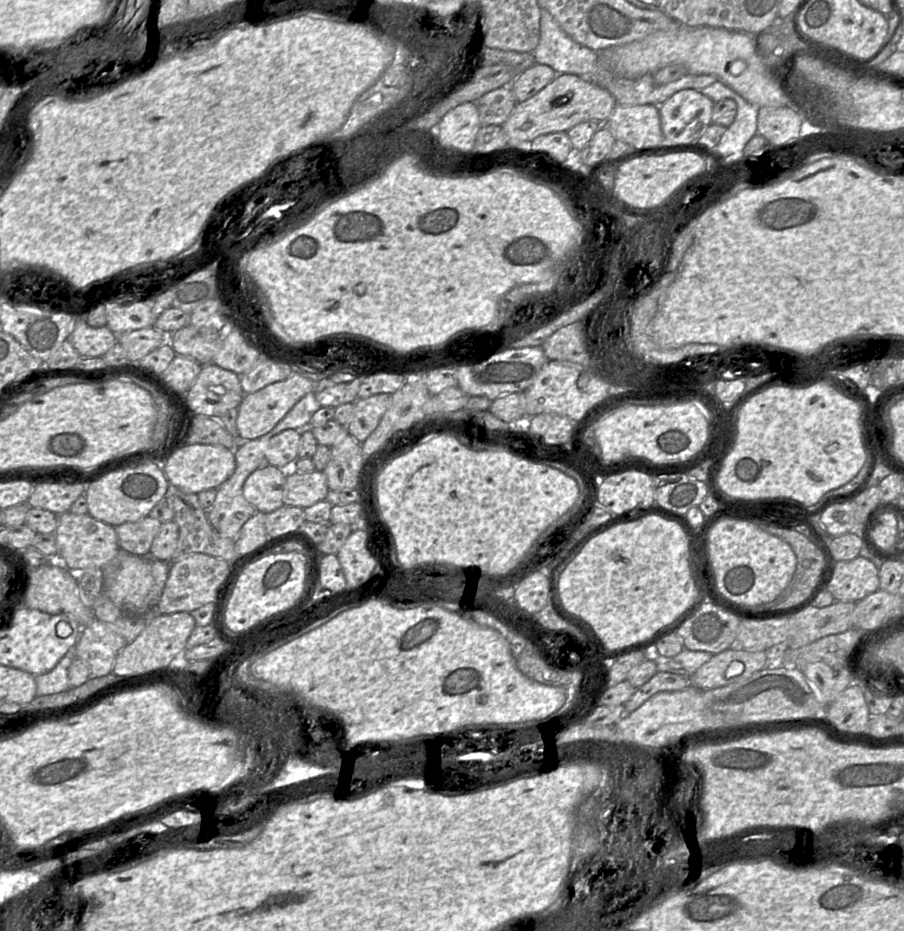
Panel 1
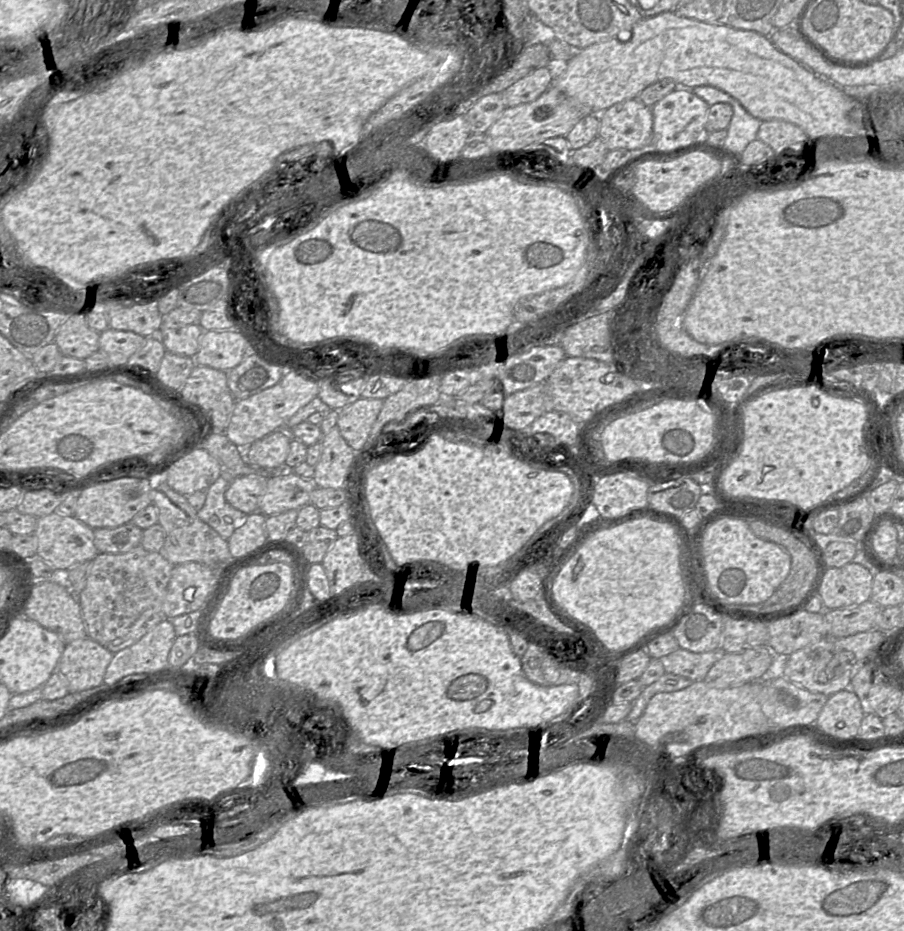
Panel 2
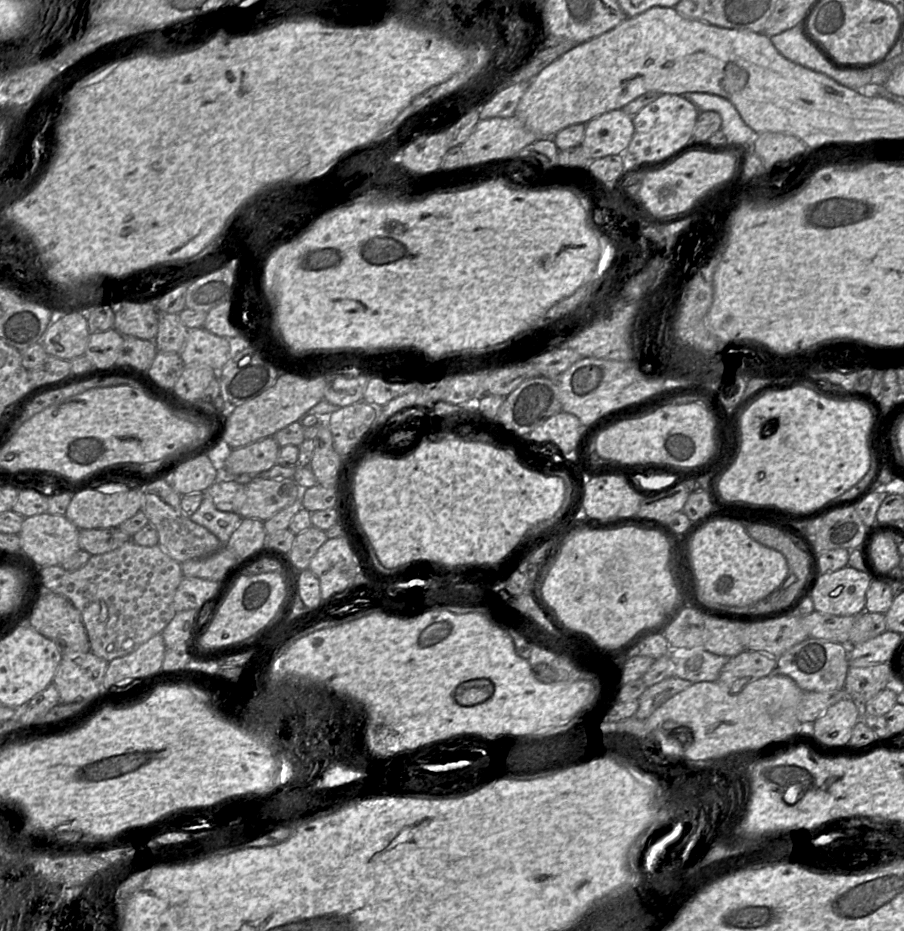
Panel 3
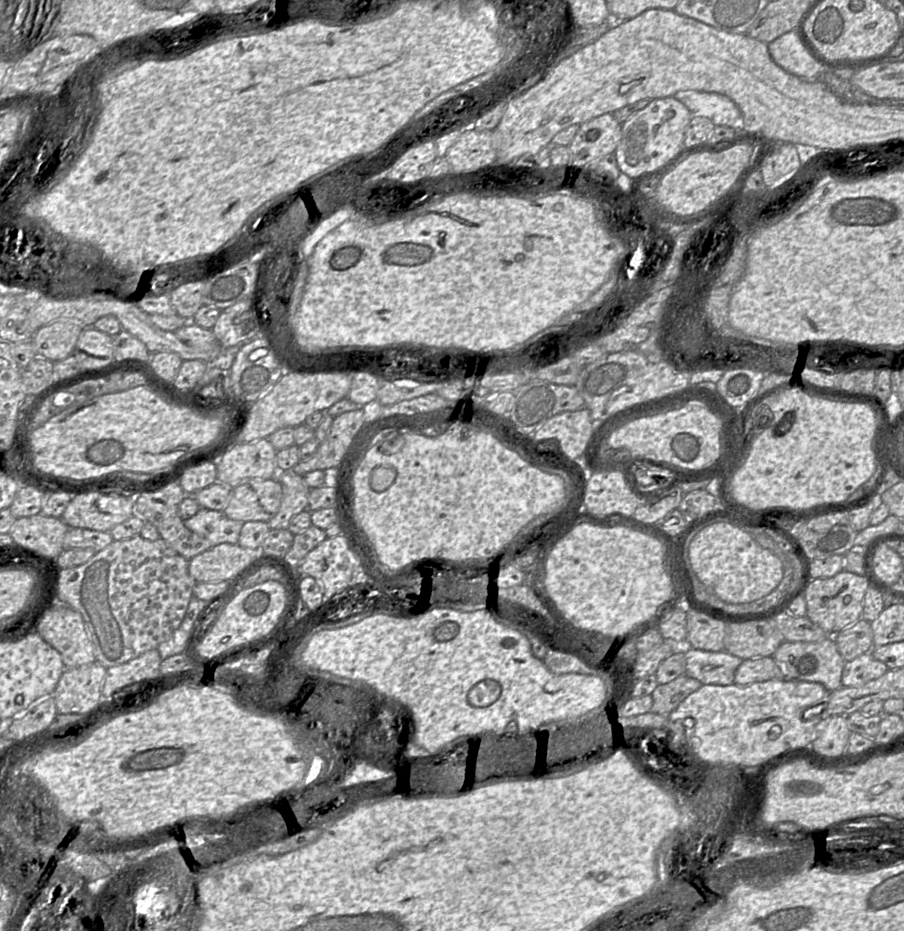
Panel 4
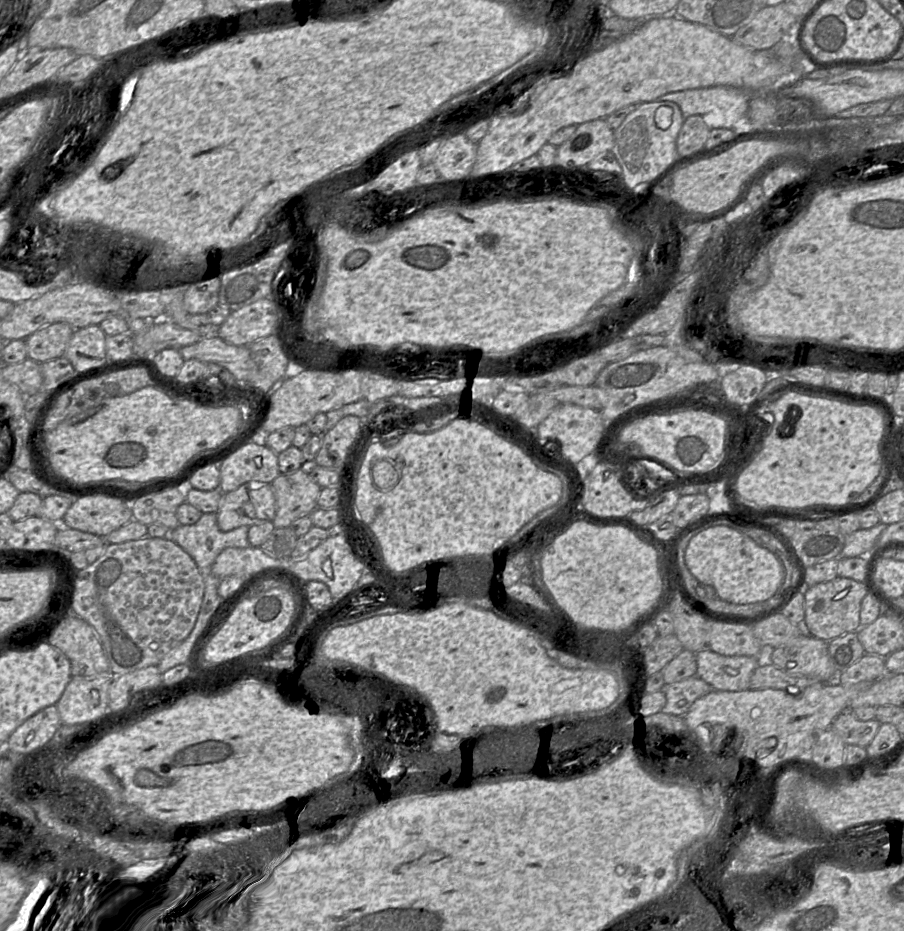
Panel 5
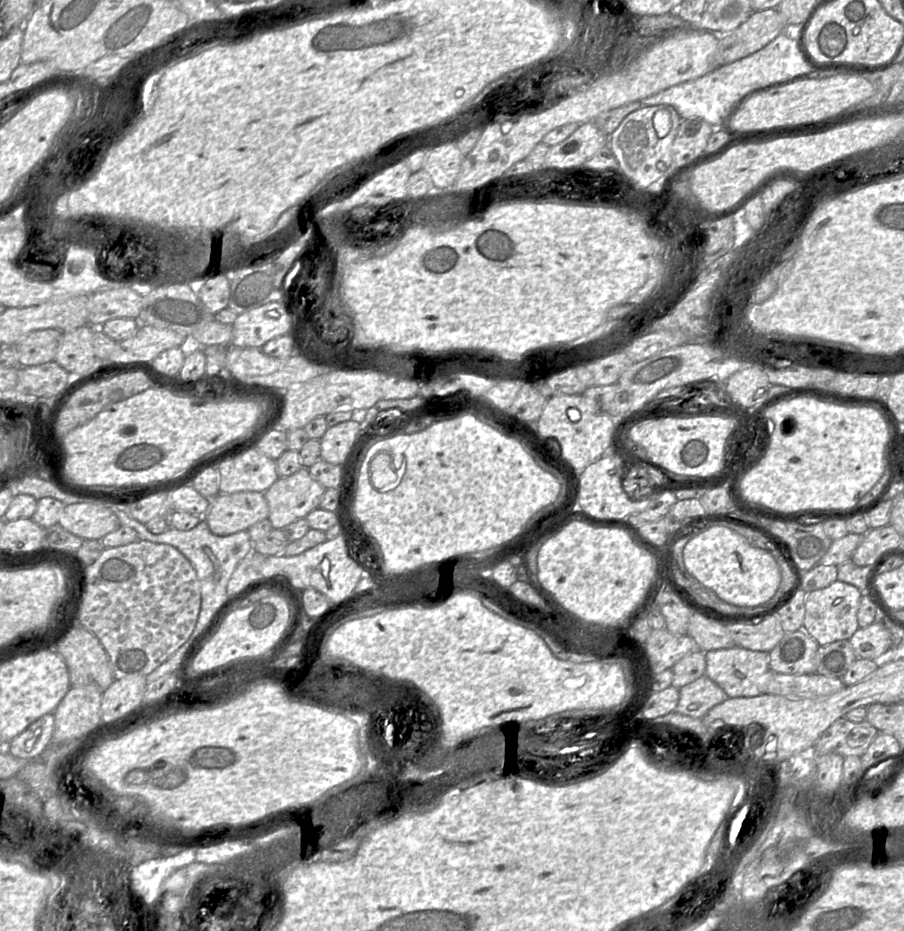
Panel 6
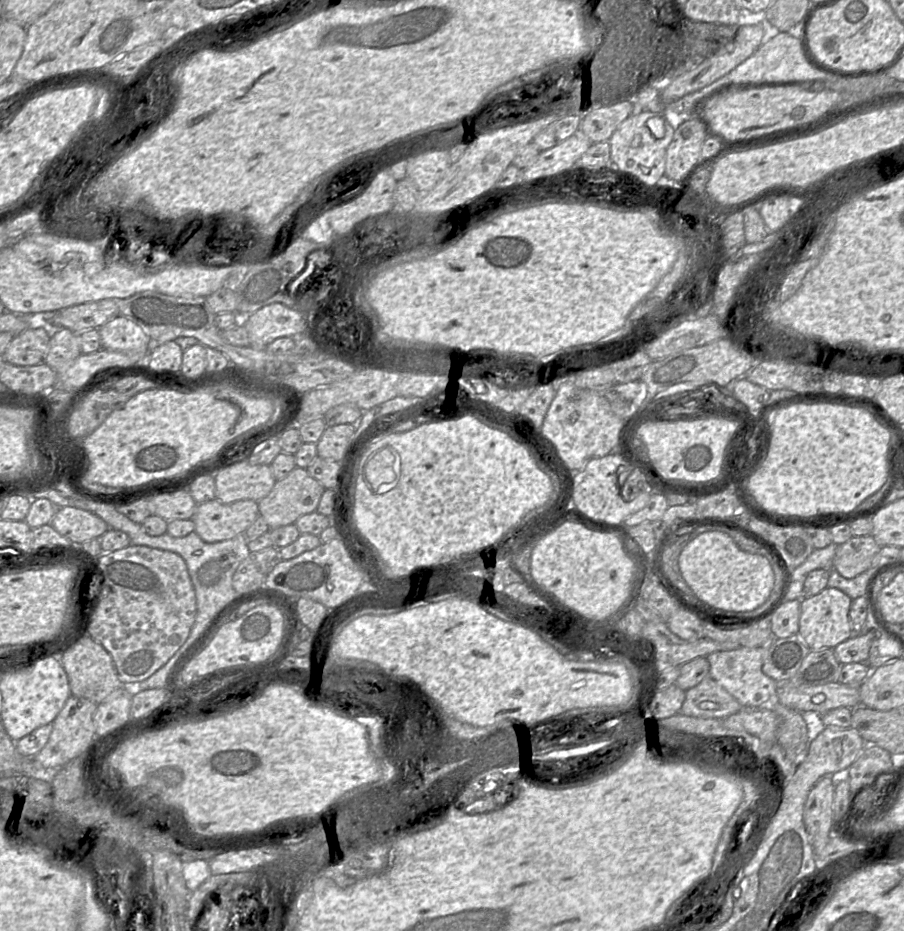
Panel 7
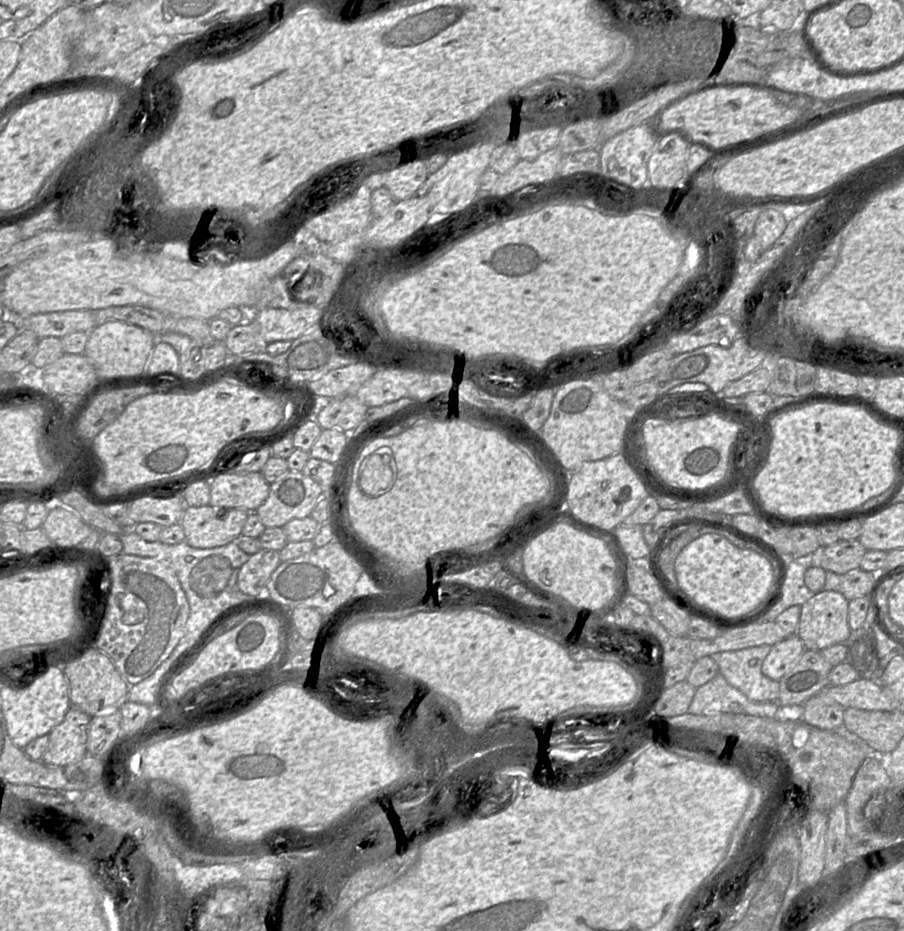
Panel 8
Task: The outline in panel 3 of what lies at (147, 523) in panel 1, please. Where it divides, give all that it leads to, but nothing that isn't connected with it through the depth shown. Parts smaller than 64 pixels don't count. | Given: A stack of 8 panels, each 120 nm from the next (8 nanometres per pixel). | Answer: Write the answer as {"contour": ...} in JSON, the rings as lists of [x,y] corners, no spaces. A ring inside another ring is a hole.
{"contour":[[[118,527],[80,530],[78,537],[80,549],[88,552],[91,556],[113,551],[130,540],[131,537]]]}

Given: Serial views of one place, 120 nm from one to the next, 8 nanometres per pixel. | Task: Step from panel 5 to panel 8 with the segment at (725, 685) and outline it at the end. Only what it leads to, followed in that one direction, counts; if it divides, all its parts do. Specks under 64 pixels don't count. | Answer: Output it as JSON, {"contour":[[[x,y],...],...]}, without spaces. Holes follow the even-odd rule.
{"contour":[[[771,645],[747,647],[735,651],[722,651],[710,657],[718,664],[719,673],[726,681],[753,702],[777,701],[779,695],[779,681],[766,677],[761,670],[762,663],[771,650]]]}

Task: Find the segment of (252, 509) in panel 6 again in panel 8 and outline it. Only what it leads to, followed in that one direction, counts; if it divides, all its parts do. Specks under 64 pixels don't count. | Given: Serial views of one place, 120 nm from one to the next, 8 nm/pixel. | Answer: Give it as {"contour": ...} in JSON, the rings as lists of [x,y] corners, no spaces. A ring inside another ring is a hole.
{"contour":[[[210,505],[185,507],[180,520],[185,542],[194,548],[209,549],[237,542],[249,511]]]}

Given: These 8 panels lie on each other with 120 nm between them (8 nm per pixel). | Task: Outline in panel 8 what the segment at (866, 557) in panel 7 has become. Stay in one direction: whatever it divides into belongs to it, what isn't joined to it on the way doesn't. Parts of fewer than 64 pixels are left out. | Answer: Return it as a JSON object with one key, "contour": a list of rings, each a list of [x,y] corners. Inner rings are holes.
{"contour":[[[858,539],[839,540],[827,547],[817,548],[813,552],[813,566],[837,574],[845,574],[859,567],[866,551]]]}

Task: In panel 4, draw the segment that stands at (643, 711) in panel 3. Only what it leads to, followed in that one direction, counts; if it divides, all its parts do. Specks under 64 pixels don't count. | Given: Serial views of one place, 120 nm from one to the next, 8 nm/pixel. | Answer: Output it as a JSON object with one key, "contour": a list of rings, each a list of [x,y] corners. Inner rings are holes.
{"contour":[[[685,674],[666,684],[659,684],[651,694],[653,705],[650,712],[669,715],[688,695],[702,685],[699,680]]]}

